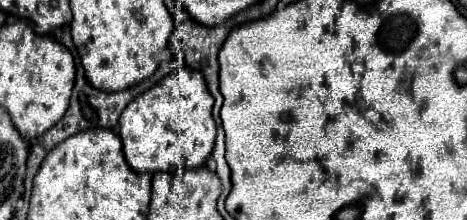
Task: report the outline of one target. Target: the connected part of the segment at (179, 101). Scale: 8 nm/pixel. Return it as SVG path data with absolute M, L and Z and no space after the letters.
M178 69L132 99L120 115L120 139L128 165L136 173L202 167L214 149L214 99L200 71Z

